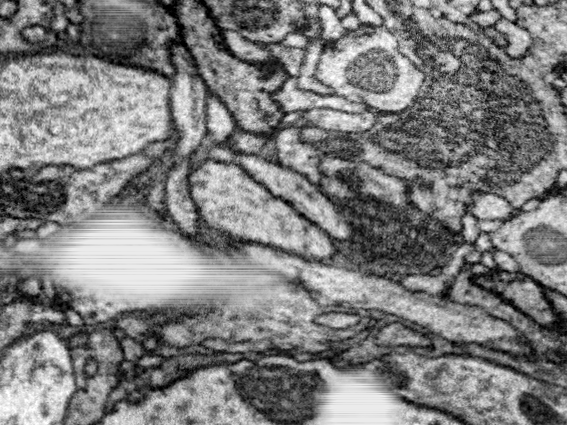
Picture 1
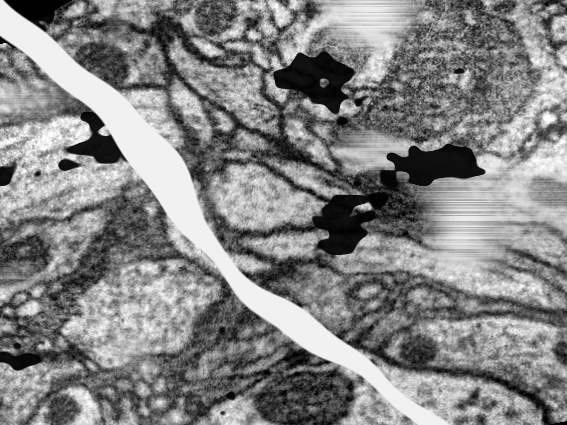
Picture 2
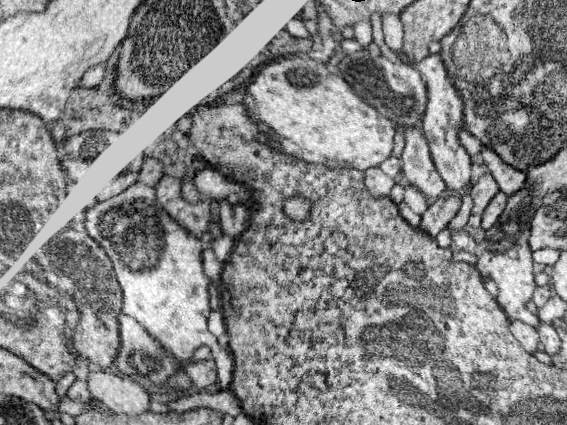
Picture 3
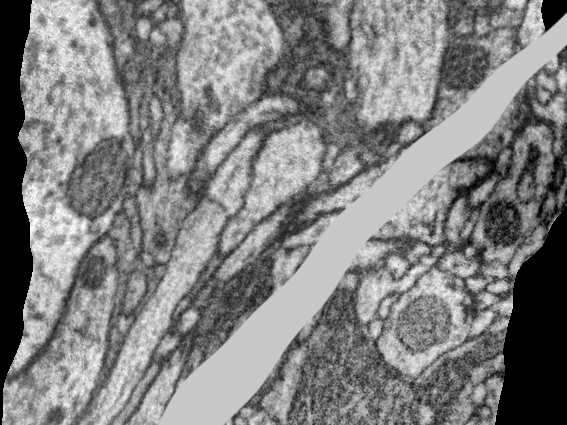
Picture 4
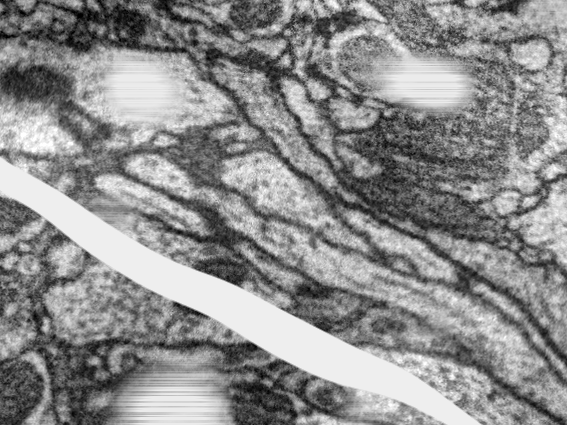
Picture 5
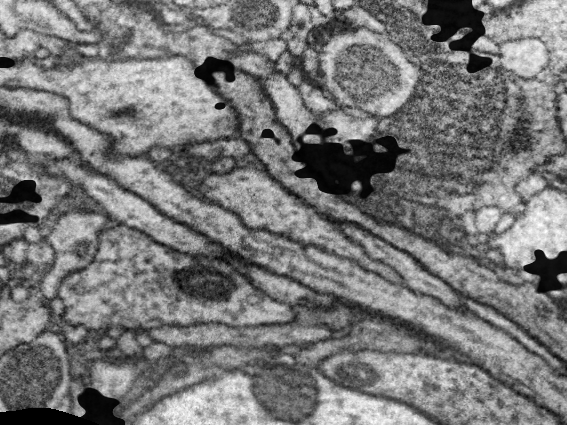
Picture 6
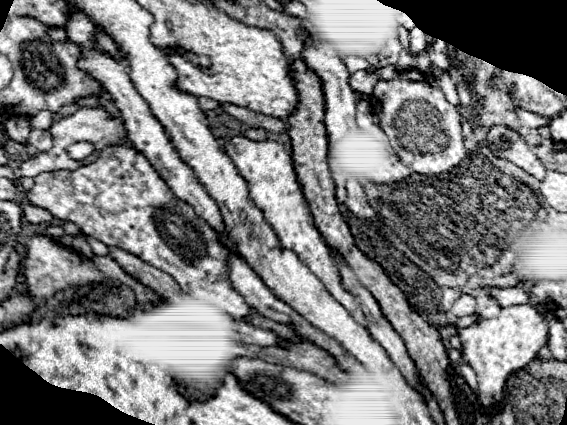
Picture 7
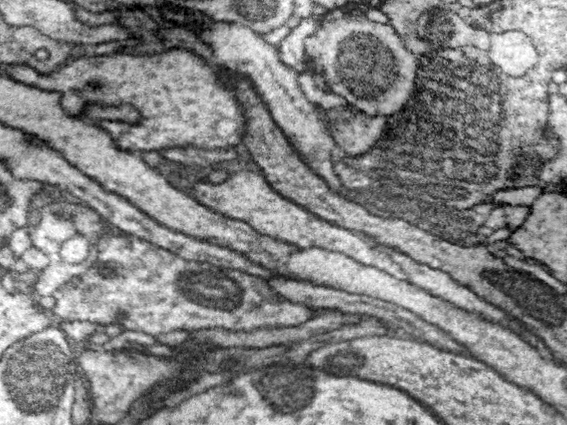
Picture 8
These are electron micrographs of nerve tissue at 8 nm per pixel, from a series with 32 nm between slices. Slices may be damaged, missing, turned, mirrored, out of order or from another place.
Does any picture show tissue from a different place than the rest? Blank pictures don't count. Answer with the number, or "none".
3

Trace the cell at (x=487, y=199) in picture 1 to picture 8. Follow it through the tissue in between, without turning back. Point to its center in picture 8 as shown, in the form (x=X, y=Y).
(x=497, y=221)

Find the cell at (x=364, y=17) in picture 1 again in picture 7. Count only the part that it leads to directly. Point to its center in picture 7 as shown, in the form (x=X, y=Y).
(x=442, y=79)

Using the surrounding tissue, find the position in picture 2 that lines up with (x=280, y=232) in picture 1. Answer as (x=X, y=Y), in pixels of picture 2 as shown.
(x=301, y=217)

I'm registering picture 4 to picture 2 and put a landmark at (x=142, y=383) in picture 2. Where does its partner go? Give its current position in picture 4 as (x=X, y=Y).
(x=162, y=19)

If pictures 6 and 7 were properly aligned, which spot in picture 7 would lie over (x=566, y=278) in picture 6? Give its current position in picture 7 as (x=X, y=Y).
(x=496, y=391)

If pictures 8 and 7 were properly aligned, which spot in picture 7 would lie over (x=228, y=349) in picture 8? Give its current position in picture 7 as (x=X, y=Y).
(x=167, y=301)

